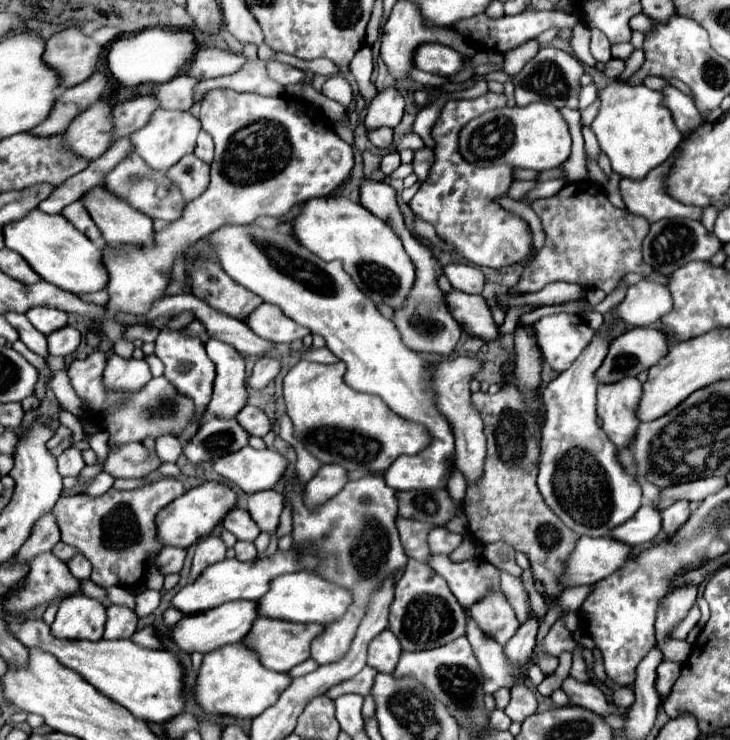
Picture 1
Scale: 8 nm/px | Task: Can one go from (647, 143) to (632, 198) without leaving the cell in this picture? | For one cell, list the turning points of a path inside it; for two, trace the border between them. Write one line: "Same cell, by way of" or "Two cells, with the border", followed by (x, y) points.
Two cells, with the border (622, 179), (646, 179), (646, 175), (648, 175), (650, 171), (654, 171), (655, 168), (658, 168), (661, 164), (666, 163), (666, 161), (670, 159)

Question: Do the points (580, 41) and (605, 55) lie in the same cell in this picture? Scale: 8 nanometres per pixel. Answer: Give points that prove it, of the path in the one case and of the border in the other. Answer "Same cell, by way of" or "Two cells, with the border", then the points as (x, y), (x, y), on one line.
Two cells, with the border (586, 23), (589, 27), (589, 30), (591, 30), (591, 54), (593, 54), (593, 58), (595, 58), (595, 60), (597, 60), (598, 63)

